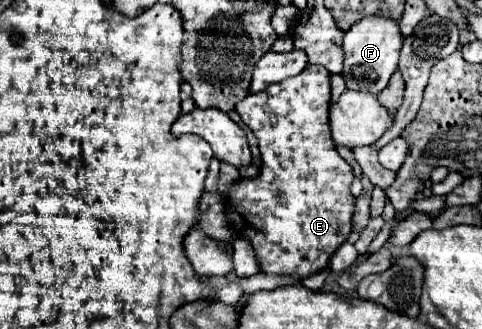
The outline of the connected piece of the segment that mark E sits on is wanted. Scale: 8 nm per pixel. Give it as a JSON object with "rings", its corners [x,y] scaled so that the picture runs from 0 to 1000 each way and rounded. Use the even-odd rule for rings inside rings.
{"rings":[[[639,198],[614,234],[568,252],[539,283],[523,283],[490,319],[502,368],[535,416],[544,508],[531,538],[494,544],[490,556],[481,556],[469,605],[469,672],[481,714],[519,733],[544,830],[610,836],[618,848],[656,836],[680,812],[685,781],[730,708],[739,599],[726,587],[726,562],[734,550],[734,520],[701,471],[697,441],[685,422],[680,319],[685,222],[676,216],[676,204],[660,198]]]}

